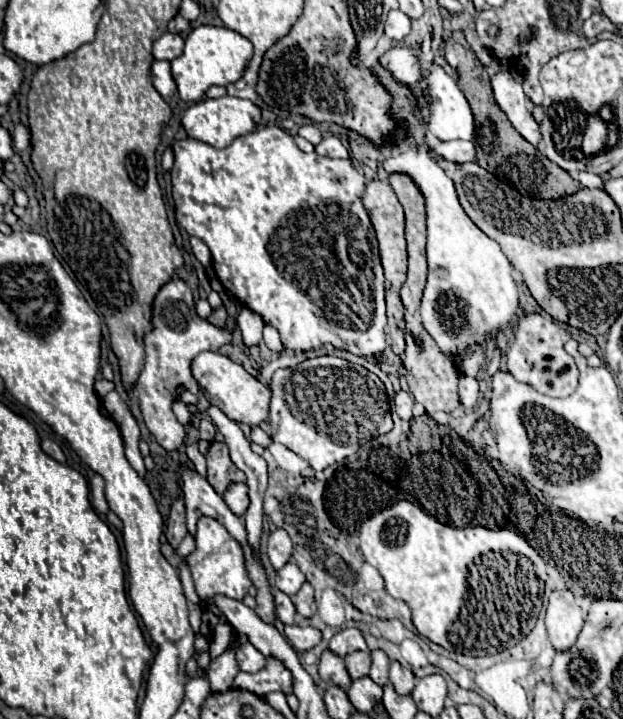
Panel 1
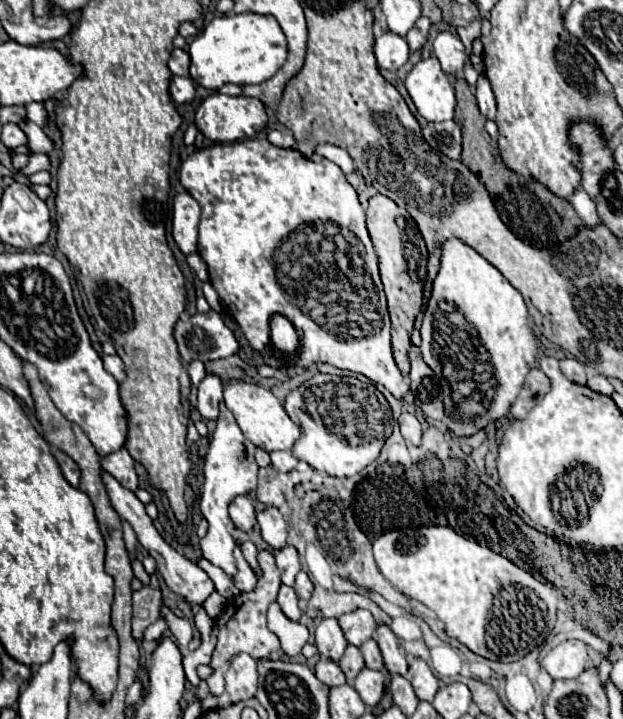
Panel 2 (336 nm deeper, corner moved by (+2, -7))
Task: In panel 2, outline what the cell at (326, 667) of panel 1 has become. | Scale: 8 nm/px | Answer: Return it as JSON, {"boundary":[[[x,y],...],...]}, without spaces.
{"boundary":[[[323,619],[315,631],[315,641],[317,641],[319,655],[331,661],[339,661],[347,647],[347,641],[343,637],[337,619]]]}

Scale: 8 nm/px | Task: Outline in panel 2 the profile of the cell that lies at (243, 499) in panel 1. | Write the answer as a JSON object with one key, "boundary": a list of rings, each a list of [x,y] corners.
{"boundary":[[[241,495],[235,497],[229,505],[229,517],[235,523],[237,529],[241,531],[251,531],[255,527],[255,509],[253,509],[253,501],[249,495]]]}

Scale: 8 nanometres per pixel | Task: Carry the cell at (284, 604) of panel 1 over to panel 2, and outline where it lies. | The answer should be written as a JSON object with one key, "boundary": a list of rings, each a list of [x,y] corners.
{"boundary":[[[281,585],[277,603],[281,605],[281,611],[283,611],[291,621],[299,621],[299,617],[301,617],[301,611],[299,611],[299,605],[297,605],[299,599],[297,599],[297,593],[293,591],[293,587]]]}

